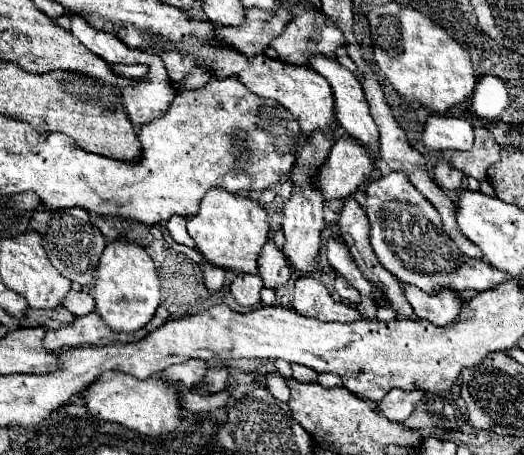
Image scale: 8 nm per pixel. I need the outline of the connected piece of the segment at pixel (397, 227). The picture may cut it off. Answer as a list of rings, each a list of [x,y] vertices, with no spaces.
[[[392,171],[370,181],[366,187],[366,215],[372,225],[372,247],[382,265],[402,283],[412,283],[426,293],[436,289],[486,291],[498,287],[506,275],[482,259],[472,259],[454,247],[454,241],[440,231],[442,219],[434,205],[408,181],[408,175]]]

